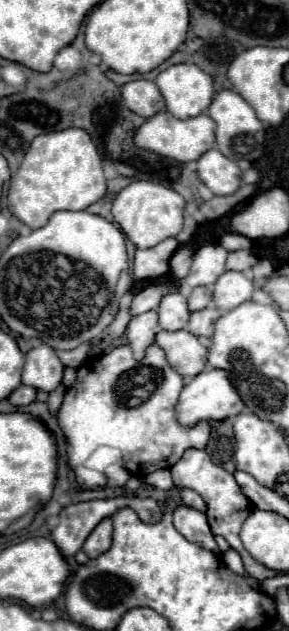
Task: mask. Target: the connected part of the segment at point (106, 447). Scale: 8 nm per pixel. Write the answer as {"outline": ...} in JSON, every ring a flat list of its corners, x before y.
{"outline":[[159,345,149,347,143,361,135,361,131,347,115,347,101,355,101,373,95,369,95,363,79,367,77,373,75,385,61,403,57,421,67,437,69,465,81,487,95,489,107,485,103,465,112,462,107,455,122,457,131,473,147,475,161,467,173,467,185,449,203,449,207,445,207,421,199,421,187,431,175,417,183,377,167,363]]}

